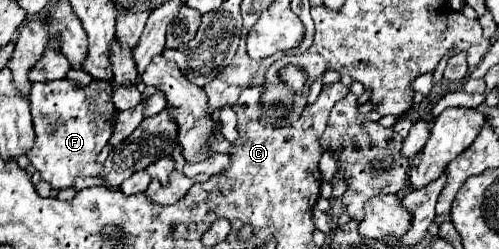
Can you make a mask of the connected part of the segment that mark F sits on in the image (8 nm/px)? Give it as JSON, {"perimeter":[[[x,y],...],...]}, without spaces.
{"perimeter":[[[48,81],[48,83],[34,83],[30,89],[30,103],[32,103],[32,119],[34,119],[34,131],[36,141],[32,149],[26,151],[26,157],[34,165],[36,171],[42,173],[42,179],[52,185],[52,189],[66,189],[72,187],[76,177],[100,177],[104,171],[104,165],[96,161],[102,147],[108,143],[112,135],[110,121],[114,117],[114,105],[110,103],[112,91],[108,89],[108,81],[94,81],[88,87],[76,87],[72,81]]]}

